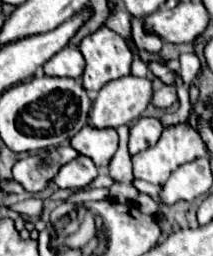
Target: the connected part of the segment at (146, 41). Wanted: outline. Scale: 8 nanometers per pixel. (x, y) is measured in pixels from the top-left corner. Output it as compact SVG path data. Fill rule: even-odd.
M131 17L131 35L133 35L133 41L137 43L137 47L143 51L159 53L163 47L163 41L159 39L159 35L153 31L147 31L141 17Z

